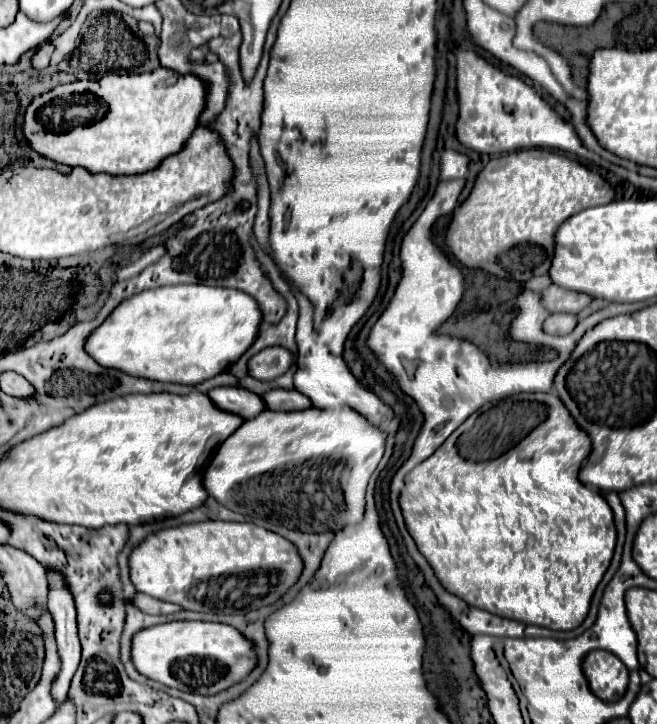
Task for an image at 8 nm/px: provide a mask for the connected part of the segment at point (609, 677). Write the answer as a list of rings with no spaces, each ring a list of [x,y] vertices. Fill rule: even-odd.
[[[593,650],[583,660],[583,672],[591,690],[601,700],[621,700],[627,692],[629,670],[627,666],[607,650]]]

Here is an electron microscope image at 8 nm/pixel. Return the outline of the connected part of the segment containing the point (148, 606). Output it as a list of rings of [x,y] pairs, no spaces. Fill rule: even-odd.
[[[137,594],[135,600],[133,600],[135,606],[139,606],[143,612],[147,614],[175,614],[175,612],[181,612],[183,608],[177,606],[177,604],[171,604],[171,602],[163,602],[163,600],[157,600],[157,598],[151,598],[147,594]]]

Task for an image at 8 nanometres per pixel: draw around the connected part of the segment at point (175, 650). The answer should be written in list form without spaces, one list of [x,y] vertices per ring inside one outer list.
[[[167,622],[141,630],[133,638],[133,664],[151,680],[181,692],[213,696],[243,682],[257,668],[255,644],[237,628],[219,622]]]

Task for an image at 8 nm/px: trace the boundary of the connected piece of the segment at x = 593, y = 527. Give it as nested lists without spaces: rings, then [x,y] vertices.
[[[557,394],[537,396],[537,400],[545,400],[545,404],[551,406],[549,420],[545,420],[545,424],[541,424],[541,428],[535,428],[525,440],[521,440],[517,446],[513,446],[509,452],[505,452],[505,456],[499,456],[497,460],[487,460],[485,464],[469,464],[469,460],[461,460],[461,456],[457,456],[457,444],[455,444],[453,436],[449,436],[431,458],[421,462],[405,478],[405,486],[401,490],[401,508],[403,508],[407,528],[409,528],[411,536],[415,538],[421,554],[429,560],[429,564],[435,570],[435,576],[441,580],[441,584],[451,594],[457,594],[467,604],[479,606],[479,608],[499,614],[503,618],[513,618],[517,622],[545,626],[551,630],[575,630],[587,618],[593,594],[595,594],[597,586],[601,584],[607,568],[611,566],[611,560],[615,554],[615,544],[617,544],[617,528],[615,528],[615,520],[613,520],[613,510],[607,504],[607,500],[599,492],[587,488],[585,484],[581,484],[581,480],[577,480],[577,472],[581,472],[581,468],[585,466],[585,460],[589,458],[589,436],[585,436],[585,432],[581,432],[581,428],[577,428],[577,422],[573,420],[573,416],[569,416],[569,410],[565,410],[565,404],[561,404],[561,398]]]

